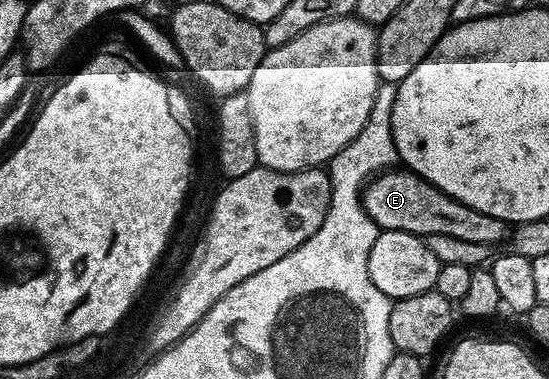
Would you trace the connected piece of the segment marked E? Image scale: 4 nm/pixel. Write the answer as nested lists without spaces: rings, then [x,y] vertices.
[[[393,167],[377,173],[364,186],[362,196],[366,211],[380,231],[406,231],[425,239],[430,235],[454,235],[454,239],[467,239],[470,243],[482,243],[489,247],[495,247],[510,233],[509,222],[494,219],[494,215],[482,215],[482,211],[474,211],[474,207],[458,203],[458,199],[446,195],[407,167]]]

